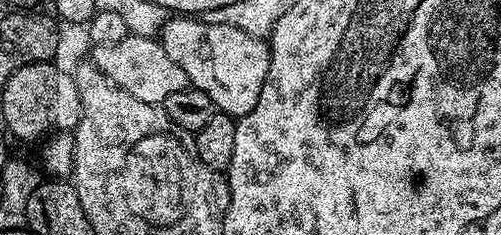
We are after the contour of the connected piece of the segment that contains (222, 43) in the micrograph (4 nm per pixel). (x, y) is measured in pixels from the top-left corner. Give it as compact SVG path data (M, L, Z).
M174 16L163 21L160 41L164 52L184 68L187 83L209 96L223 114L237 120L256 108L260 88L264 88L270 63L270 43L248 36L228 24L208 24L198 16Z

